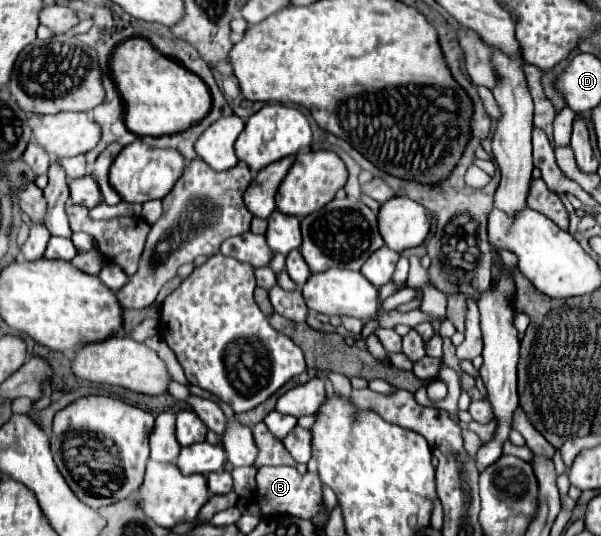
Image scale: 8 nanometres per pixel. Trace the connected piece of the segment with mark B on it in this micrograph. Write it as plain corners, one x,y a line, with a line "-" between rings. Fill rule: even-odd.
261,466
255,498
261,506
263,518
271,518
275,514
295,514
297,518
309,520
313,514
319,512
319,504
323,502
321,480
315,472
309,472
309,470
305,474
299,474
291,466

